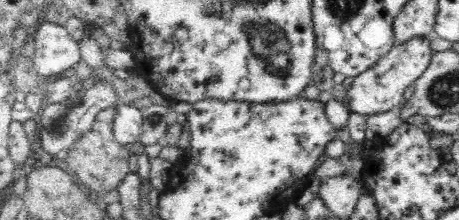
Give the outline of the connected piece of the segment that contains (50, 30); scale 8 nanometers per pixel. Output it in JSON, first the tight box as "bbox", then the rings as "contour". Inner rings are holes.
{"bbox":[32,24,80,78],"contour":[[[41,24],[35,32],[32,60],[40,78],[61,74],[80,61],[78,44],[63,25]]]}

